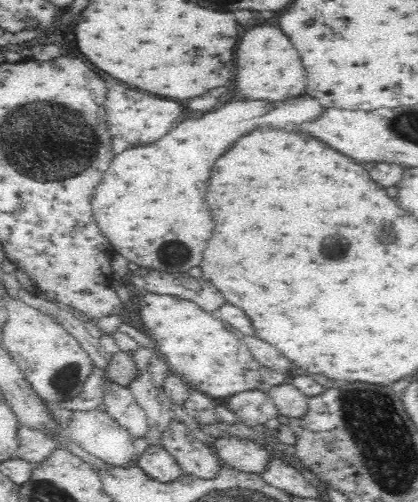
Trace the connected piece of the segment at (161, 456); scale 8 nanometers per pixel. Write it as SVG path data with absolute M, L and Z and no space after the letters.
M140 446L135 465L138 466L149 479L156 482L172 482L182 476L178 463L159 446Z

